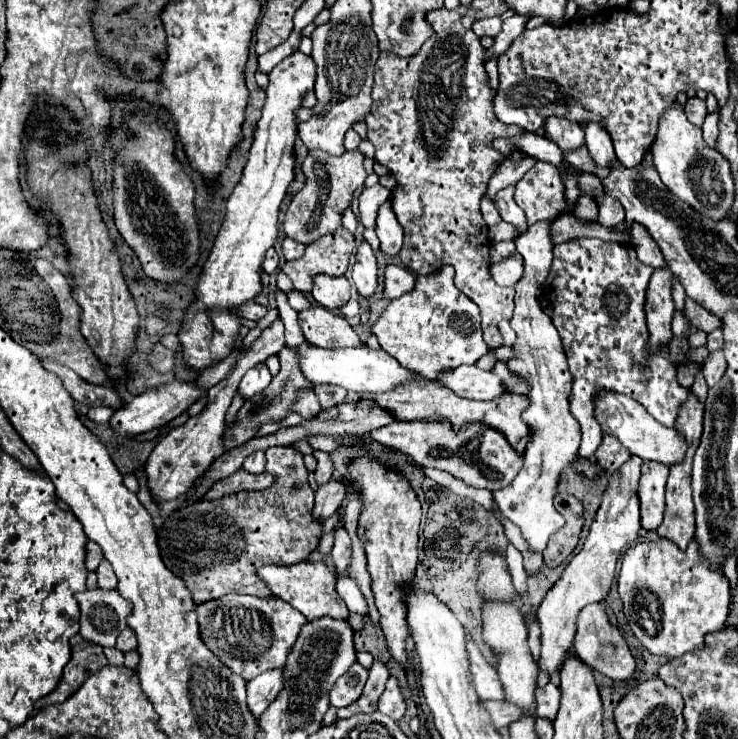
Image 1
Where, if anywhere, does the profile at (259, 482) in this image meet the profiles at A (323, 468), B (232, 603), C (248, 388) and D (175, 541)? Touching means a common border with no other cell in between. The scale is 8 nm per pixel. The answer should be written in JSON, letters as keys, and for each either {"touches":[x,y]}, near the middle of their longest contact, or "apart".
{"A":"apart","B":"apart","C":"apart","D":{"touches":[244,490]}}

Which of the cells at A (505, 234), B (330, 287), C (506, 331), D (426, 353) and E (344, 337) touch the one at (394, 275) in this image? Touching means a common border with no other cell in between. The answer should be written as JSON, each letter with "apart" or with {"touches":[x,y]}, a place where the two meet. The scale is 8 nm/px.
{"A":"apart","B":"apart","C":"apart","D":{"touches":[407,291]},"E":"apart"}

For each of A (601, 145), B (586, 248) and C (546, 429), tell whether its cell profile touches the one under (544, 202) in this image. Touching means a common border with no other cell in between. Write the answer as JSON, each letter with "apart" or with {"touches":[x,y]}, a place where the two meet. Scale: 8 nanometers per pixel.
{"A":"apart","B":"apart","C":{"touches":[537,221]}}

